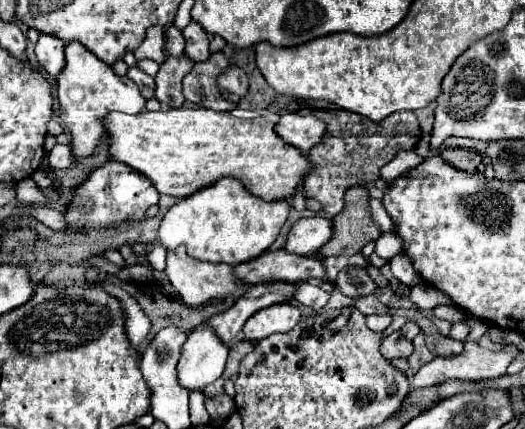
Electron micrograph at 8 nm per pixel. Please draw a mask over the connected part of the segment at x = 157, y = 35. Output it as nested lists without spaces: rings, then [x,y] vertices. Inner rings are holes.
[[[148,28],[146,32],[146,40],[138,46],[138,50],[134,52],[136,60],[144,60],[144,58],[150,58],[158,64],[162,64],[166,60],[166,50],[164,50],[164,28]]]

